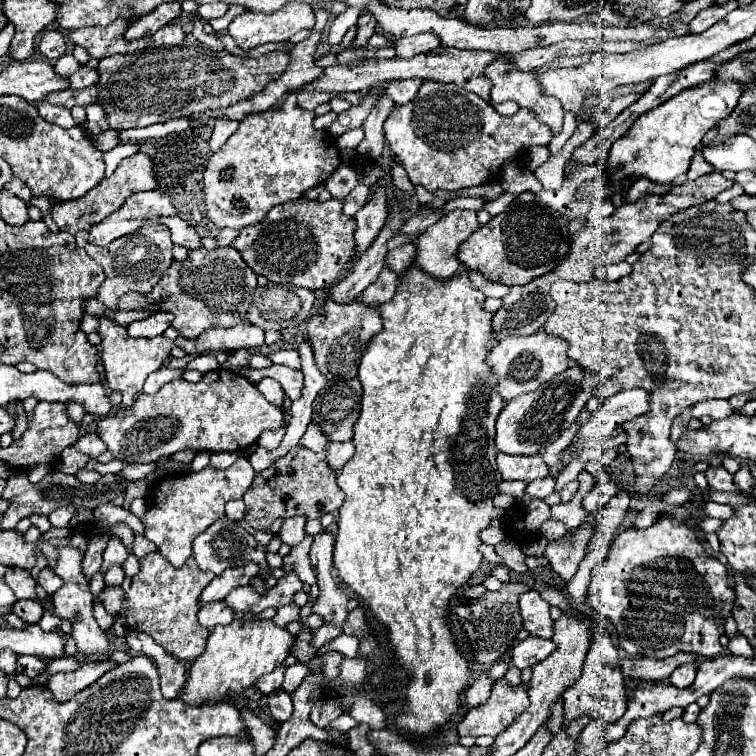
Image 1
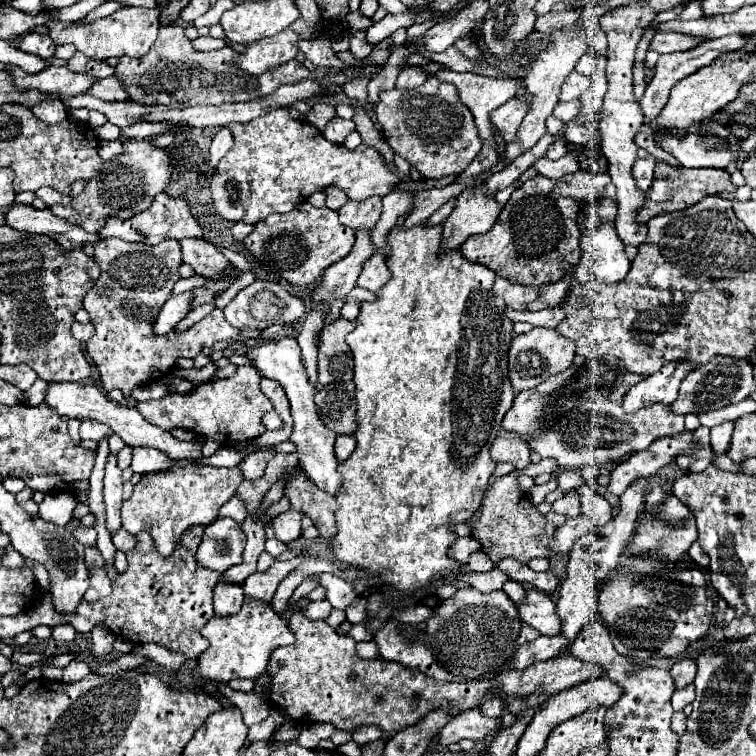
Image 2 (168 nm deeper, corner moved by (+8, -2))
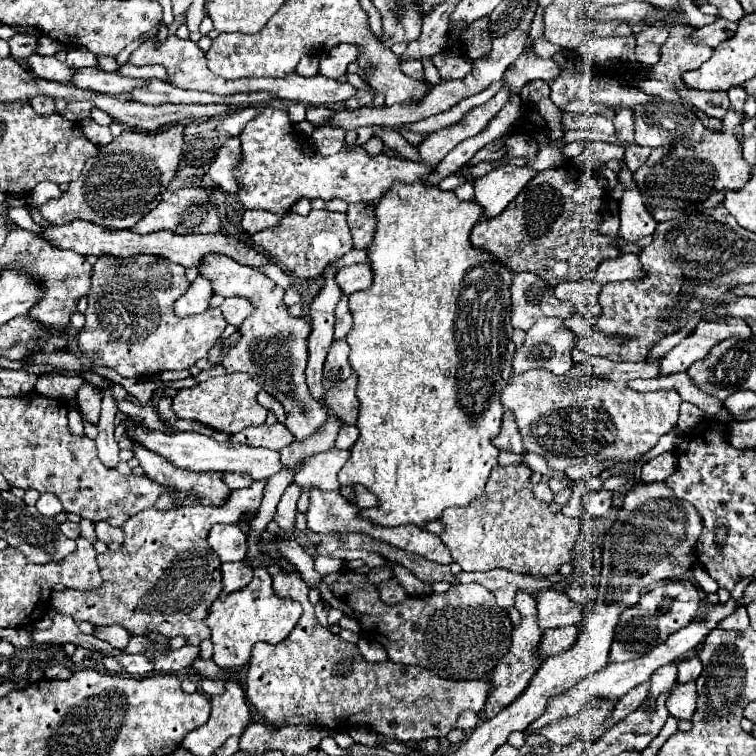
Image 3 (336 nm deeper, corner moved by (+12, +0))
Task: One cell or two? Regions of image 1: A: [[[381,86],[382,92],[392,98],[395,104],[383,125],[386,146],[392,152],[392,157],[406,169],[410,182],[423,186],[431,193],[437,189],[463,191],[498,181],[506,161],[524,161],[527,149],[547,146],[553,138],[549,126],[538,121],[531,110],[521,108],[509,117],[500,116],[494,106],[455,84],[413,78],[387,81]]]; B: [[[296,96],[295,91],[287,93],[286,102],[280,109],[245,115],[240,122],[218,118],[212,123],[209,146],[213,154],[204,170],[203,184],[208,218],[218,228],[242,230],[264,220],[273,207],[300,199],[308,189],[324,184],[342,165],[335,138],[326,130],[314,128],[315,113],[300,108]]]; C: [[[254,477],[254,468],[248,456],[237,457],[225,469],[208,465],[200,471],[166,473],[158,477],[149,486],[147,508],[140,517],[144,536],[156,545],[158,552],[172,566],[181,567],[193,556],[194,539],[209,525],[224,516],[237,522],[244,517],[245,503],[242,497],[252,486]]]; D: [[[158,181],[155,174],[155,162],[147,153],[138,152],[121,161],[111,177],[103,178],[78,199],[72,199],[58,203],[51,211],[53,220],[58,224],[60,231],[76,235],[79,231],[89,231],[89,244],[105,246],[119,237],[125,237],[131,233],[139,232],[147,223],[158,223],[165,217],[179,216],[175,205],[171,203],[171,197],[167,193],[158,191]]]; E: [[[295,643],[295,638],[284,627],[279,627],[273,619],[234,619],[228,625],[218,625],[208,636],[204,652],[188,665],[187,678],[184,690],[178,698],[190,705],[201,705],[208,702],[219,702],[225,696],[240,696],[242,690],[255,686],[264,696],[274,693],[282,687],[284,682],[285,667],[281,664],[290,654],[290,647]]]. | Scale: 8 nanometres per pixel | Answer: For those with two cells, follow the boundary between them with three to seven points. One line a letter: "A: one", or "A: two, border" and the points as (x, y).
A: two, border (423, 80), (407, 103), (395, 105)
B: two, border (239, 122), (237, 129), (226, 142), (213, 152)
C: two, border (241, 499), (232, 498), (224, 506), (226, 515)
D: two, border (156, 190), (135, 192), (119, 208), (88, 230)
E: two, border (281, 665), (264, 673), (254, 683), (255, 685)

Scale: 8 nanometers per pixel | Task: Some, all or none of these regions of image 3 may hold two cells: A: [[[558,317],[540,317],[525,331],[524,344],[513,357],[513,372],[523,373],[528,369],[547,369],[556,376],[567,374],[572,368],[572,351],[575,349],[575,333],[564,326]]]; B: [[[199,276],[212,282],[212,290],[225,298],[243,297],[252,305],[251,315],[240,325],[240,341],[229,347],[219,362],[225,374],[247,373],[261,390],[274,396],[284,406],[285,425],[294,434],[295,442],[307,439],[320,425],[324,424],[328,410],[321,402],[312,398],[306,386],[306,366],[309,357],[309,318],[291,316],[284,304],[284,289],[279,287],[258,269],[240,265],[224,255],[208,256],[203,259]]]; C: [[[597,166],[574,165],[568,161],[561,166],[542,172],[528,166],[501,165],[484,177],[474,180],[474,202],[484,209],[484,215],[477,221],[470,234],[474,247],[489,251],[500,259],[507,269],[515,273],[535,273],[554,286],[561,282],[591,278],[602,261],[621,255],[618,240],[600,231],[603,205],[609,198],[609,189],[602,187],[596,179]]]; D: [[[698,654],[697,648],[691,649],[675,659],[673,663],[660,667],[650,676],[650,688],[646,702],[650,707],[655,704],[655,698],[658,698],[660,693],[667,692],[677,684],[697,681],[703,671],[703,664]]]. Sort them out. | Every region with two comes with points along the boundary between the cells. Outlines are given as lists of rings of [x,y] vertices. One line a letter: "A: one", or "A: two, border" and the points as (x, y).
A: one
B: one
C: two, border (537, 172), (496, 216), (483, 218)
D: two, border (696, 656), (685, 658), (677, 666), (677, 683)

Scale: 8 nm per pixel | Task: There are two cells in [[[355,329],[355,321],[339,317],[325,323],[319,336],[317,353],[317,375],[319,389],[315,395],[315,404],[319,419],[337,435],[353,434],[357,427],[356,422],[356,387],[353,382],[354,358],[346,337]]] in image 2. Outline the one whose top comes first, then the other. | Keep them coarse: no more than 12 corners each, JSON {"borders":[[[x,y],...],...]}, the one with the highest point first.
{"borders":[[[339,317],[319,336],[319,386],[353,381],[346,337],[355,321]],[[353,381],[316,392],[319,419],[337,435],[356,430]]]}

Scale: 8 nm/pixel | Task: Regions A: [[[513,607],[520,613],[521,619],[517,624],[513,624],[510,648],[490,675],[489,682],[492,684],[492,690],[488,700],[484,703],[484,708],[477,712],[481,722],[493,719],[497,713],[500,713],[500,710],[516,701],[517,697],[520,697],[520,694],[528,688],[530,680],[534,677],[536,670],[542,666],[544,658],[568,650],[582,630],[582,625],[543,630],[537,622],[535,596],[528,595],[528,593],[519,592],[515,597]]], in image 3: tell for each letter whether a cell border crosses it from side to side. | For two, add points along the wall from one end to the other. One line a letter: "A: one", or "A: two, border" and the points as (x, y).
A: two, border (543, 630), (536, 646), (536, 653), (543, 658)

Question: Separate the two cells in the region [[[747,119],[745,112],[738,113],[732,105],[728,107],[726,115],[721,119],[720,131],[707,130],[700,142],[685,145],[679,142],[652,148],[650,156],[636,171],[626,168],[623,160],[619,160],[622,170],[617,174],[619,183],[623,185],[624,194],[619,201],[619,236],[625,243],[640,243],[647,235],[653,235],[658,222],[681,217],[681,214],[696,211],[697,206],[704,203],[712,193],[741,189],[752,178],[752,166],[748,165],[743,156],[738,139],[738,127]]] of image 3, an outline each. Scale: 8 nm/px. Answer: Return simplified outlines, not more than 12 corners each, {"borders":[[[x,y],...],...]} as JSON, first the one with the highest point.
{"borders":[[[732,105],[700,142],[652,148],[632,178],[663,222],[752,178]],[[619,160],[624,194],[619,201],[619,236],[640,243],[658,221],[650,215],[632,172]]]}

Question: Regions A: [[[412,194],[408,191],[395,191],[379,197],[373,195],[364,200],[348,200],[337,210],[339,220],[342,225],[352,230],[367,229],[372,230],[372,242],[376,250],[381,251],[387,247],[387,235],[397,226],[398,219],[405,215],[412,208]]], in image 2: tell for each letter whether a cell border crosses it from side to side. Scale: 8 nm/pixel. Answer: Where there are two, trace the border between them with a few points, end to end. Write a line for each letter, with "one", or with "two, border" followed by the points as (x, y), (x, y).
A: two, border (381, 197), (381, 213), (372, 229)

